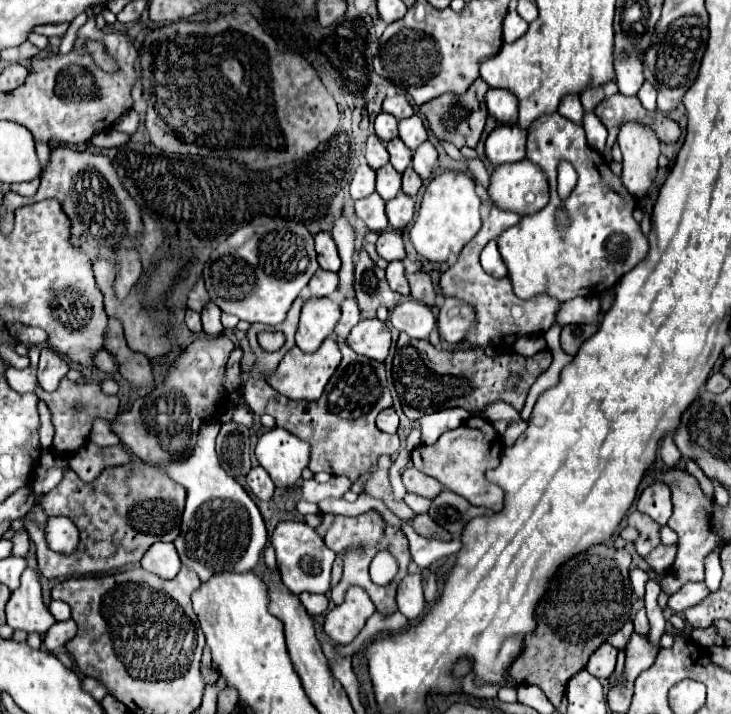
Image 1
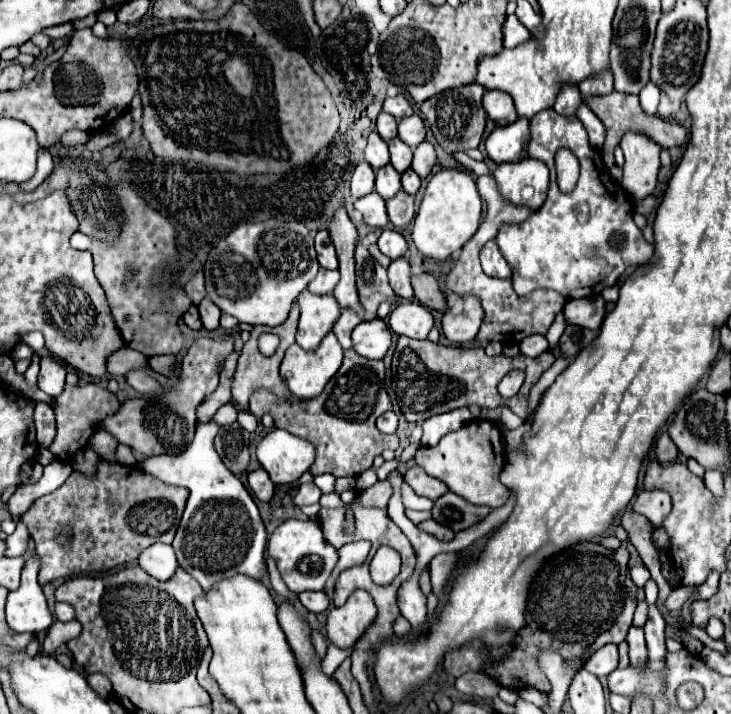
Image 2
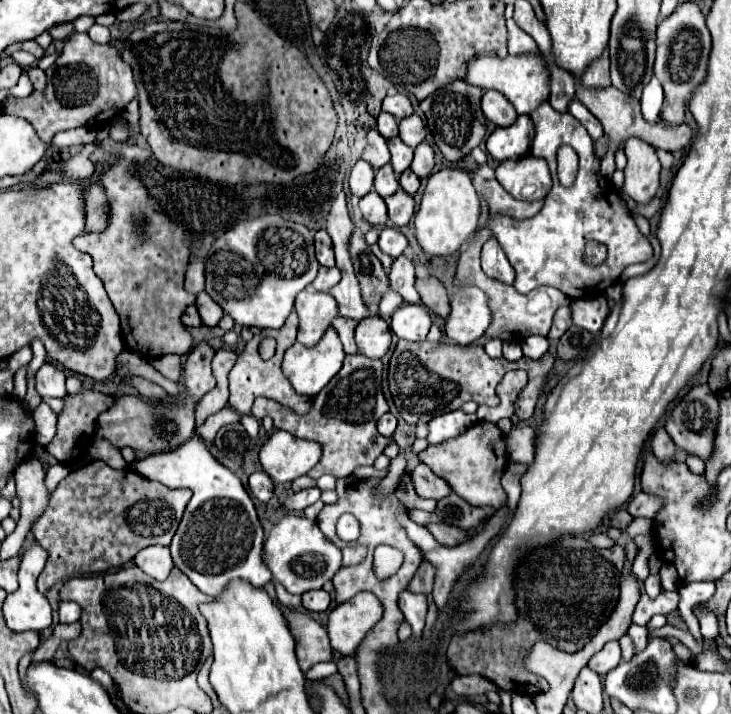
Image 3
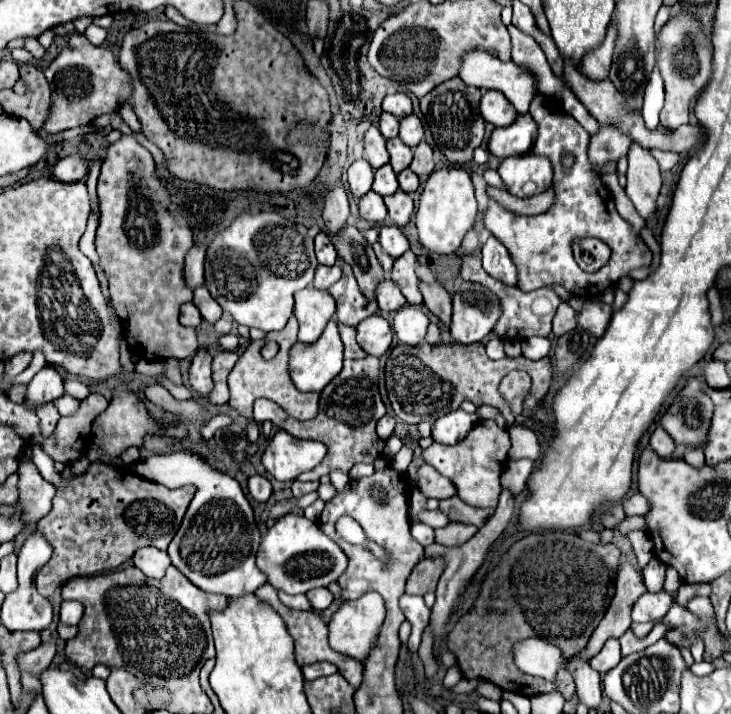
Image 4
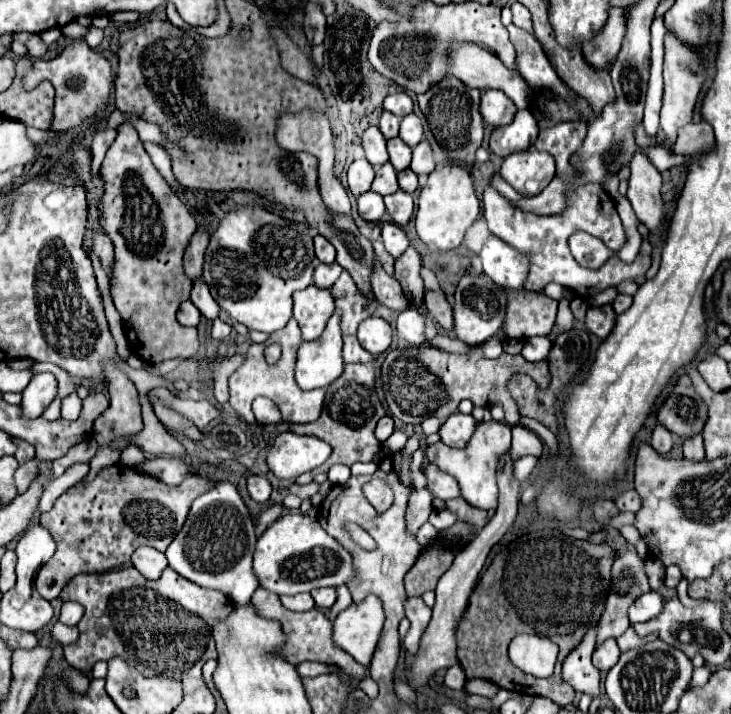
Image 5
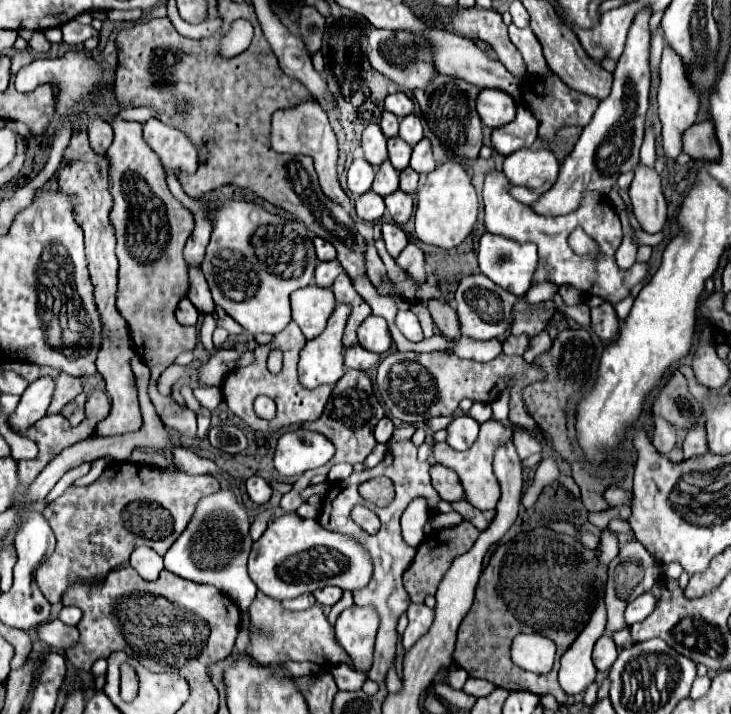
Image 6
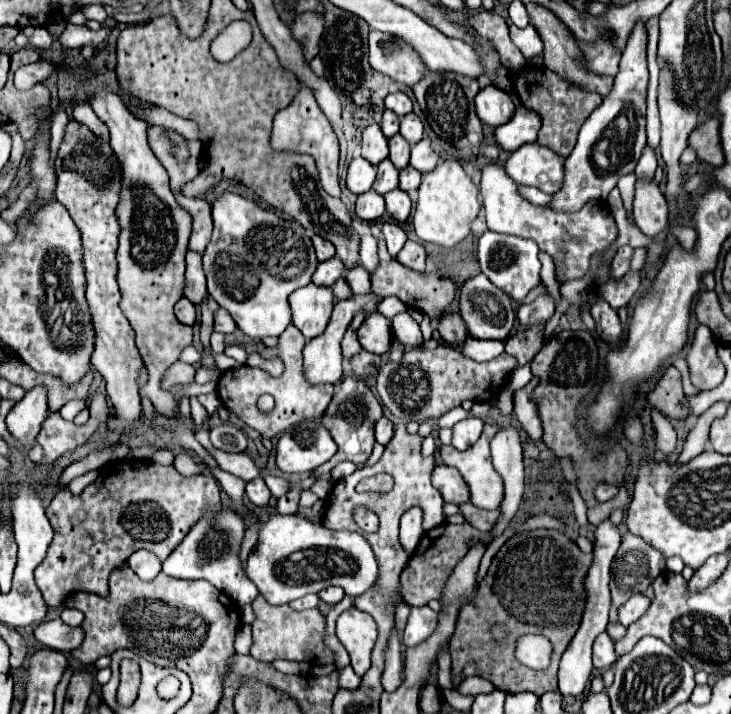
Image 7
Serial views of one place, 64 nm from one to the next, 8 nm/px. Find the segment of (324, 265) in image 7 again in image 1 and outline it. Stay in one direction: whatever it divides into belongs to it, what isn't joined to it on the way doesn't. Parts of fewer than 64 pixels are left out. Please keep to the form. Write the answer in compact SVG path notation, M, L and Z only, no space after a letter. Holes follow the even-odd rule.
M318 268L318 272L308 282L308 288L310 288L310 294L312 296L318 296L318 298L320 296L330 296L338 288L338 274Z

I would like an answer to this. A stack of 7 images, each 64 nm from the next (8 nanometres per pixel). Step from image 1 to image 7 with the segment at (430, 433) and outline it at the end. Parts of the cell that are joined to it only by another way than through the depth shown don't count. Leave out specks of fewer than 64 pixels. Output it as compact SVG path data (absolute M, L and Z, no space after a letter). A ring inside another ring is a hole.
M470 416L466 420L460 420L452 430L454 430L452 446L458 448L458 450L466 450L480 438L480 434L484 430L484 420Z

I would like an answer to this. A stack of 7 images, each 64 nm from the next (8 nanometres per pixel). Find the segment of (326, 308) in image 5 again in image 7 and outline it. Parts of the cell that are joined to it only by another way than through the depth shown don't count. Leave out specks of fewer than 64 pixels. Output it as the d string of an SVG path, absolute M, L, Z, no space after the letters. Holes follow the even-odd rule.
M308 284L290 294L292 324L304 334L306 340L320 336L330 320L334 306L334 292L326 286Z

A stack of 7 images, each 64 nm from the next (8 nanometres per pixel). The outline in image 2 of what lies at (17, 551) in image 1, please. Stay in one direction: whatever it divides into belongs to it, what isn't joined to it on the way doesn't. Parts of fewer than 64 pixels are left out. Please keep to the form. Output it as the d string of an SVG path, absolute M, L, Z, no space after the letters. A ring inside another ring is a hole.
M20 520L18 522L18 526L16 526L16 530L14 530L14 534L10 534L8 538L6 538L6 557L18 557L22 556L28 546L28 528L26 528L26 524Z

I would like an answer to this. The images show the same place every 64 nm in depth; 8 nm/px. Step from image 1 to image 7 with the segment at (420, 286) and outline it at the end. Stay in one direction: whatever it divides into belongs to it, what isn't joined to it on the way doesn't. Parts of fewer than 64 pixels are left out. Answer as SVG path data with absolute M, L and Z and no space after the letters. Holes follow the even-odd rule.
M444 314L444 318L440 318L438 332L448 346L456 346L456 348L462 348L470 336L460 314Z

